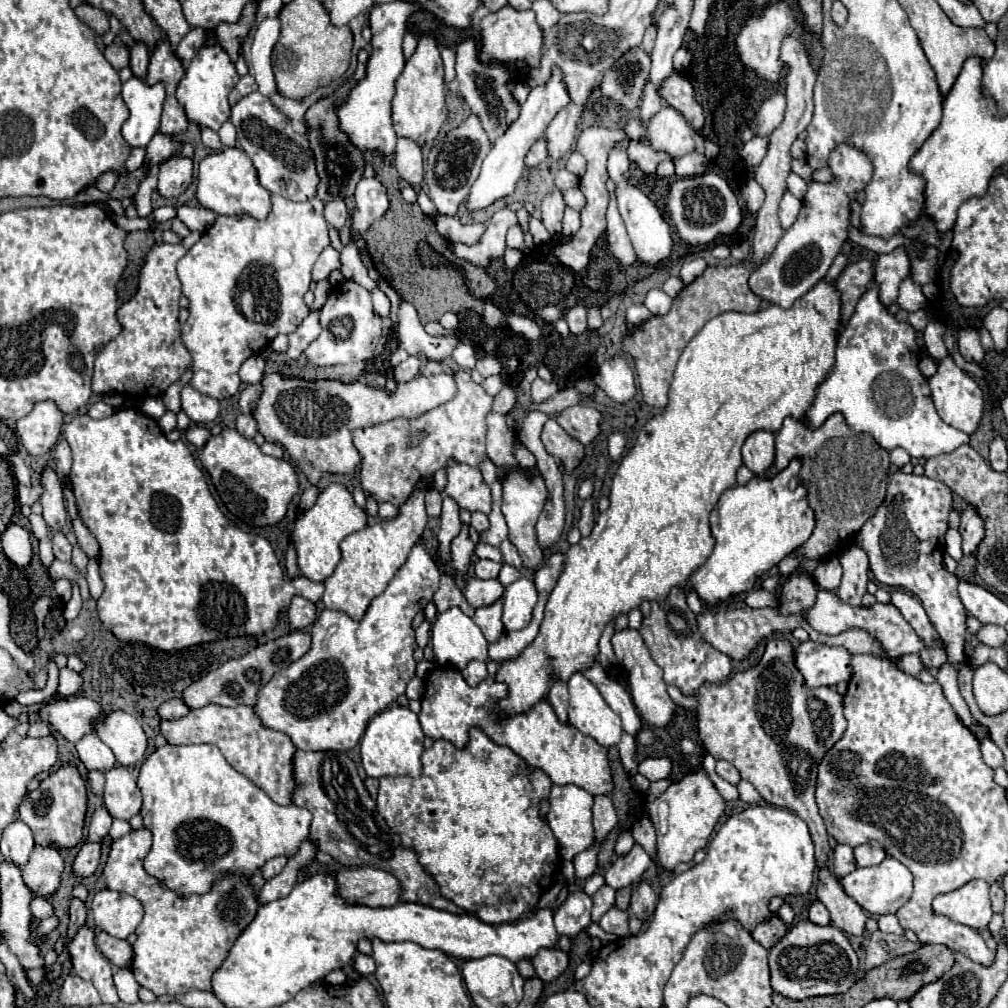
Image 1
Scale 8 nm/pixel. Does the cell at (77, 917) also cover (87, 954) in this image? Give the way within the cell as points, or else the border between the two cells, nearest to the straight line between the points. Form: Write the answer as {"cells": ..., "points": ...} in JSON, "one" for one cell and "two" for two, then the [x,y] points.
{"cells":"two","points":[[67,942],[73,941],[74,937],[78,934],[78,931],[85,924],[88,924]]}

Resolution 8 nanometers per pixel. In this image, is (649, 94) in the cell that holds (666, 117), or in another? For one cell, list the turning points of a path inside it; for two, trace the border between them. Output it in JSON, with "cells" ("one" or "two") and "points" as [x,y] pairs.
{"cells":"two","points":[[635,116],[643,126],[648,126],[650,119],[666,105]]}

